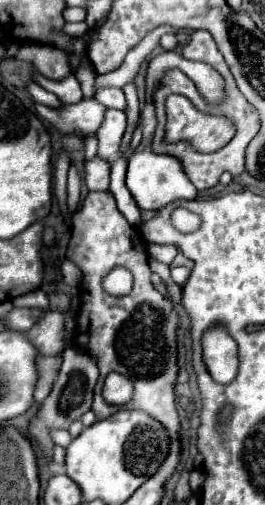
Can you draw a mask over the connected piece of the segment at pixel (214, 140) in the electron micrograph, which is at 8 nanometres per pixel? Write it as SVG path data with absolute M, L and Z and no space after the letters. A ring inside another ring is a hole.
M169 95L165 111L165 143L185 141L201 153L211 153L221 149L235 135L235 127L229 119L199 113L183 95Z

